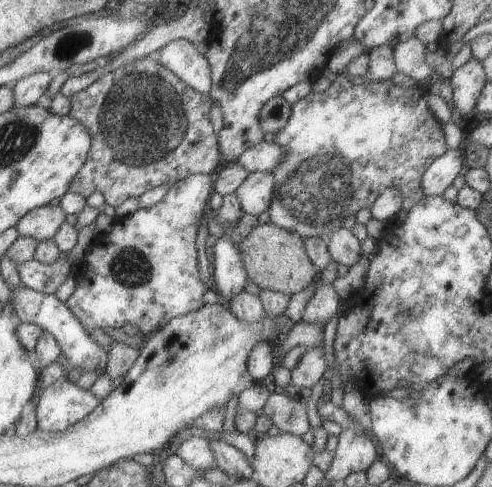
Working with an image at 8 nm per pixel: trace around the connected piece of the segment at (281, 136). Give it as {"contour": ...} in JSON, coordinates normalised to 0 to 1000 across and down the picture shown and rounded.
{"contour":[[[693,146],[687,154],[673,160],[673,175],[663,185],[644,189],[632,183],[616,201],[589,214],[587,244],[583,244],[577,263],[563,269],[553,287],[555,294],[567,298],[567,306],[579,318],[575,318],[567,339],[551,343],[551,359],[555,359],[559,384],[555,384],[555,405],[547,429],[543,429],[547,456],[591,478],[600,478],[600,483],[608,483],[612,491],[630,487],[663,491],[673,476],[693,468],[701,450],[722,444],[722,437],[734,429],[752,429],[762,409],[770,405],[770,396],[778,388],[787,388],[787,384],[803,384],[815,396],[817,407],[831,405],[854,384],[856,363],[864,355],[864,347],[872,343],[872,337],[911,308],[904,298],[904,285],[900,285],[896,255],[872,226],[872,216],[868,216],[870,187],[862,179],[846,175],[831,181],[811,179],[811,175],[799,172],[795,164],[754,166],[754,170],[726,175],[709,166],[705,162],[707,156],[701,146]]]}

